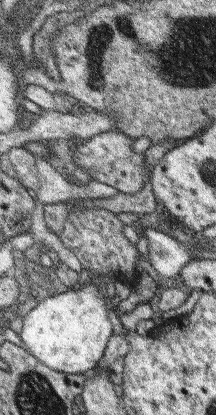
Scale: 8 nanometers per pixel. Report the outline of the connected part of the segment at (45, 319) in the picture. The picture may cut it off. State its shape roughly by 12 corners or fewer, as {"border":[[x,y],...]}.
{"border":[[102,284],[38,297],[21,345],[58,373],[95,370],[110,336]]}

